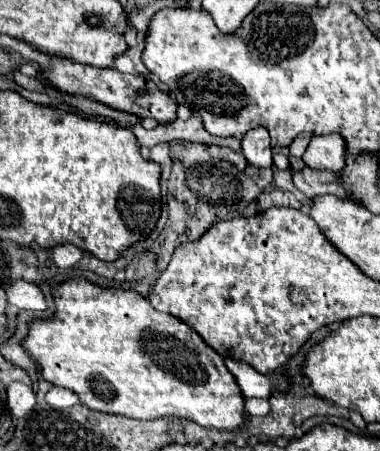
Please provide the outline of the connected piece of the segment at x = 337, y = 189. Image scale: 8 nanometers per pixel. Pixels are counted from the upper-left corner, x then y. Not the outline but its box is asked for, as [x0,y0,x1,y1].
[292,167,346,197]

